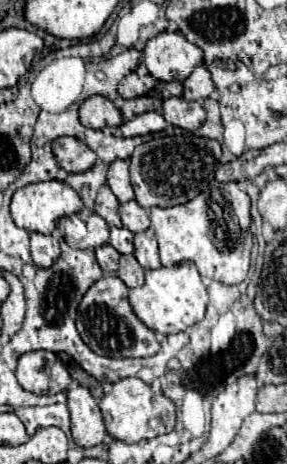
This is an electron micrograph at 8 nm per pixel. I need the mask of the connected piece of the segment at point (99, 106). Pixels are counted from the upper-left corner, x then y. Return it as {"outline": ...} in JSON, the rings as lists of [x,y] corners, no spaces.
{"outline":[[[92,95],[80,105],[80,123],[90,129],[106,129],[106,127],[118,127],[124,119],[122,113],[112,105],[110,99],[102,95]]]}

